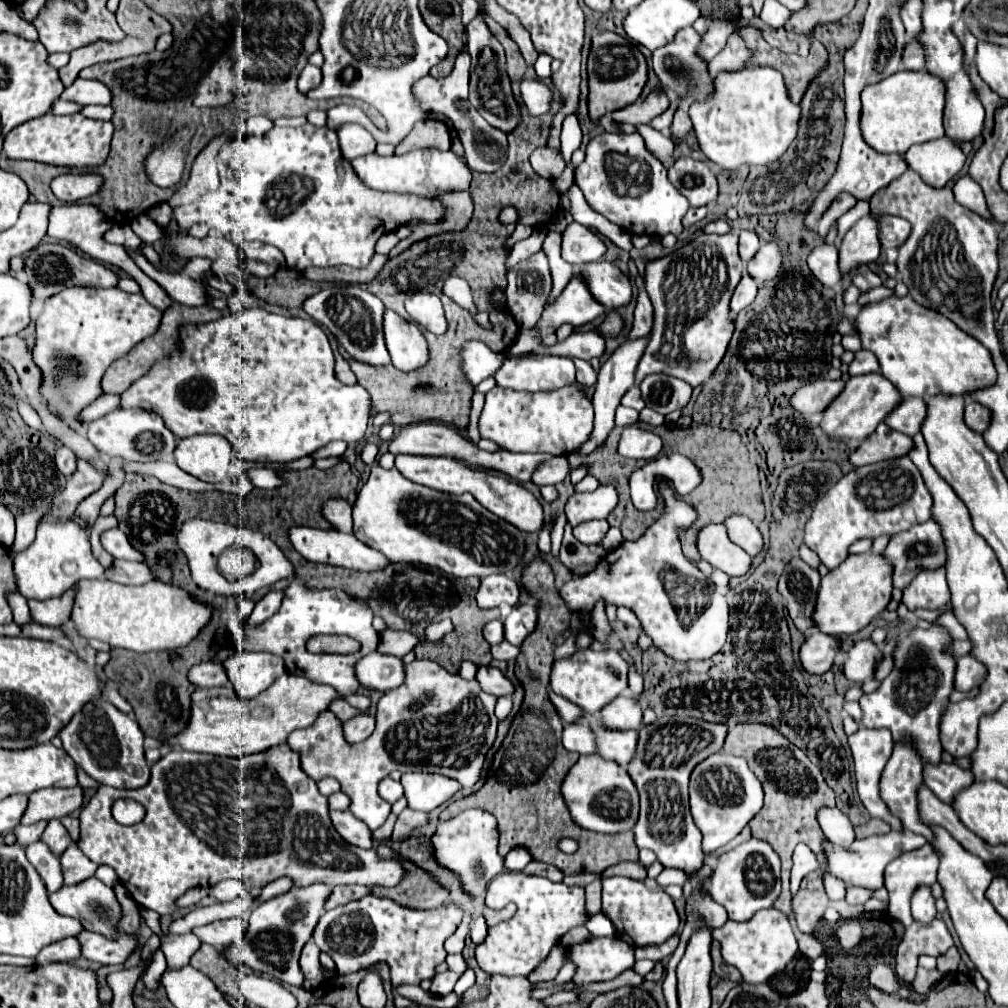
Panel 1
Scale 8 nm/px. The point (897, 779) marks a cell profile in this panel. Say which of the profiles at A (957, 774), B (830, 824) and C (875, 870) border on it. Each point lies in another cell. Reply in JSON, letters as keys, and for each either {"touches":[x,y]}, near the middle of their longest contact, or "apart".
{"A":{"touches":[921,773]},"B":"apart","C":{"touches":[917,833]}}

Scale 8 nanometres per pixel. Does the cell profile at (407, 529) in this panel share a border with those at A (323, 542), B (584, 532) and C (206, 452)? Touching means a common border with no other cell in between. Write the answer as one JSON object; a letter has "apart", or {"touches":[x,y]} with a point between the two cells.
{"A":{"touches":[371,547]},"B":"apart","C":"apart"}

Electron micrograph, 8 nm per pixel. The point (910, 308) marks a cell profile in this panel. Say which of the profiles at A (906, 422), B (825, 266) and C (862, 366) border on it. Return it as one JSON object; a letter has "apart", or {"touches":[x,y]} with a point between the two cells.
{"A":{"touches":[915,396]},"B":"apart","C":{"touches":[874,355]}}

